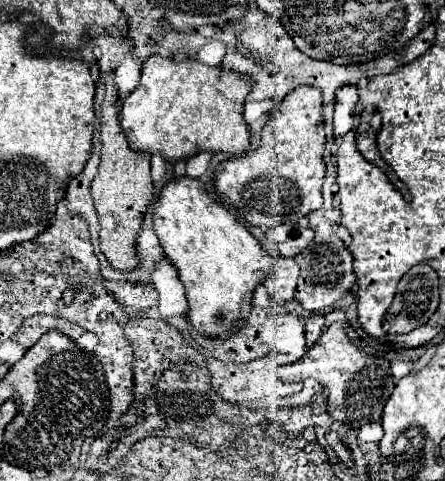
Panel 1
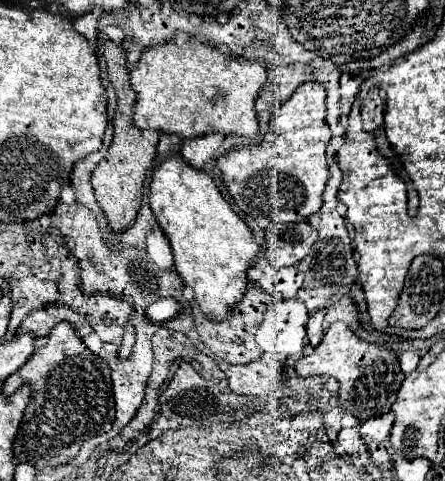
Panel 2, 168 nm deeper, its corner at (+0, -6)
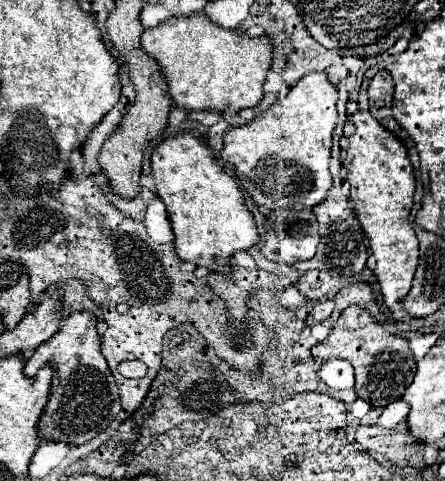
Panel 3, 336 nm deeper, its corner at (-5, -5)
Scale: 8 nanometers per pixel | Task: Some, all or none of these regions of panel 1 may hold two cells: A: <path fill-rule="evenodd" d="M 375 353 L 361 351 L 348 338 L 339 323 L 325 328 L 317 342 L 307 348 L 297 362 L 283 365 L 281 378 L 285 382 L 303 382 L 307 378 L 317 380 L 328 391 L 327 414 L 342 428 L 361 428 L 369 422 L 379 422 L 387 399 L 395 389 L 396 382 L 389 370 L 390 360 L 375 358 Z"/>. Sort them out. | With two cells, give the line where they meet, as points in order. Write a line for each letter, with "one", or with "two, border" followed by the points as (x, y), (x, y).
A: one

